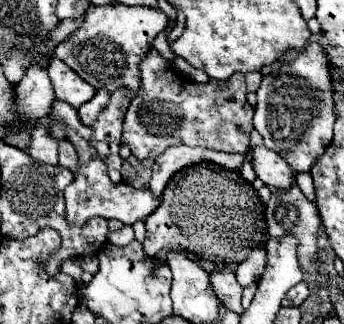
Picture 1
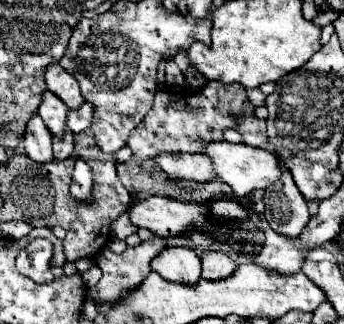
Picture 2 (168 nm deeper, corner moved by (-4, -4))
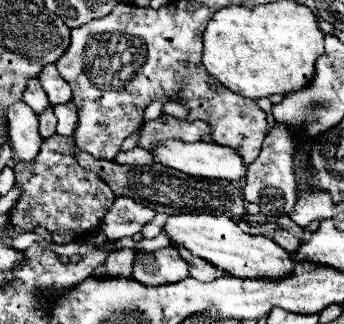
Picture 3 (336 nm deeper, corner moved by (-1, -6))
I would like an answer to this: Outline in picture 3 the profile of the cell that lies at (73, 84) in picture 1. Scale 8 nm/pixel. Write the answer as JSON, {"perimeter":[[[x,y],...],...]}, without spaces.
{"perimeter":[[[55,64],[45,66],[45,70],[39,74],[39,80],[41,80],[41,86],[43,86],[43,90],[47,92],[49,102],[51,102],[53,106],[65,104],[65,102],[71,100],[71,88],[69,88],[69,84],[61,78],[61,74],[59,74],[57,68],[55,68]]]}

